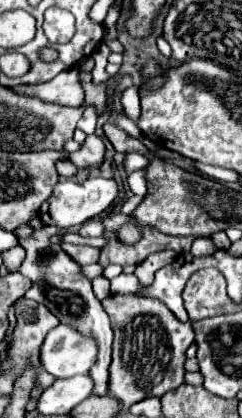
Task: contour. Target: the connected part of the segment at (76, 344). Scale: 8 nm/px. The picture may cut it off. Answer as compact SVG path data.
M59 324L51 330L41 346L43 368L55 378L87 374L89 366L95 364L95 354L95 342L75 334L67 324Z

